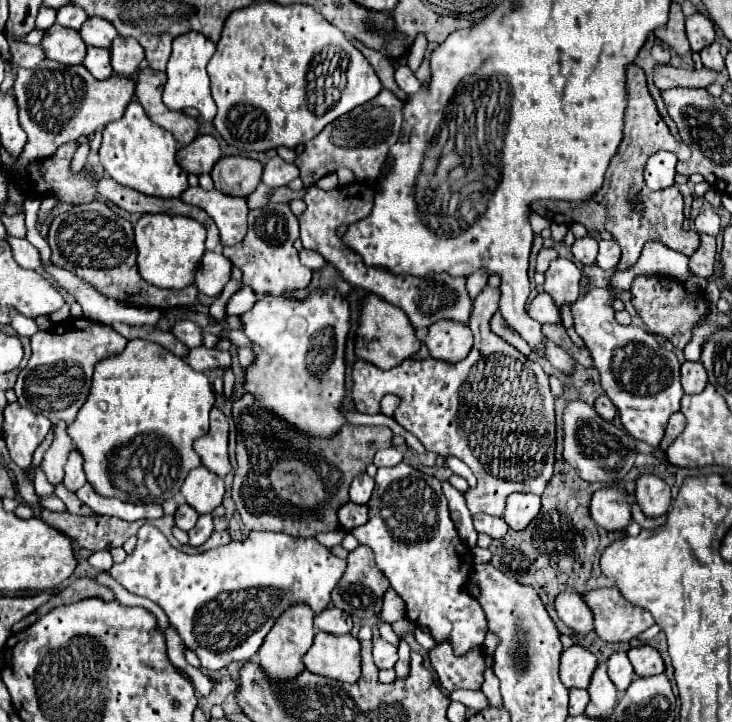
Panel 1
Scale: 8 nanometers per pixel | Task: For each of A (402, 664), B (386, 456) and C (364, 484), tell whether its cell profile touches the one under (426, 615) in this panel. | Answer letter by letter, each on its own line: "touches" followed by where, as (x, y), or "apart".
A: apart
B: touches (388, 466)
C: touches (372, 492)

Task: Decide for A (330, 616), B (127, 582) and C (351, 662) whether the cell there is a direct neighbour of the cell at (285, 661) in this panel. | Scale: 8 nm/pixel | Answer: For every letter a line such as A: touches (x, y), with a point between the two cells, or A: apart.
A: touches (313, 622)
B: touches (278, 618)
C: touches (308, 650)

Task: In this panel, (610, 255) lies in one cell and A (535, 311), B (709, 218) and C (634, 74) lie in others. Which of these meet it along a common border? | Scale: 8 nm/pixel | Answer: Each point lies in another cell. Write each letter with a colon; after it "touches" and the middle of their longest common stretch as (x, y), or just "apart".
A: apart
B: apart
C: touches (620, 253)

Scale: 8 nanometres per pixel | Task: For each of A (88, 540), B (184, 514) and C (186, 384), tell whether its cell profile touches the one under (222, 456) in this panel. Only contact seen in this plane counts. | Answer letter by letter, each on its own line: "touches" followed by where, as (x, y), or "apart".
A: apart
B: apart
C: touches (200, 436)

